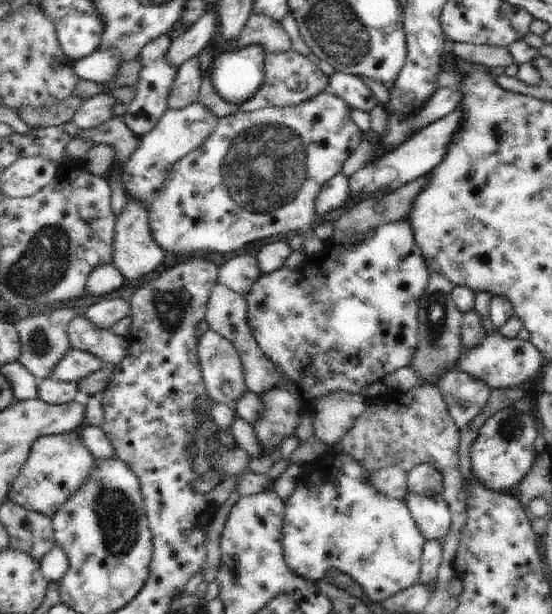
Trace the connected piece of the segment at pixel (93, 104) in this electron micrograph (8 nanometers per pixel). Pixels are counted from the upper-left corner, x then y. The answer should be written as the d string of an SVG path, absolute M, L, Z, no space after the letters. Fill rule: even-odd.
M109 93L95 95L77 109L77 112L71 119L71 123L75 123L83 131L85 129L97 128L114 117L113 105L117 106L118 104L117 99L113 95L109 95Z

